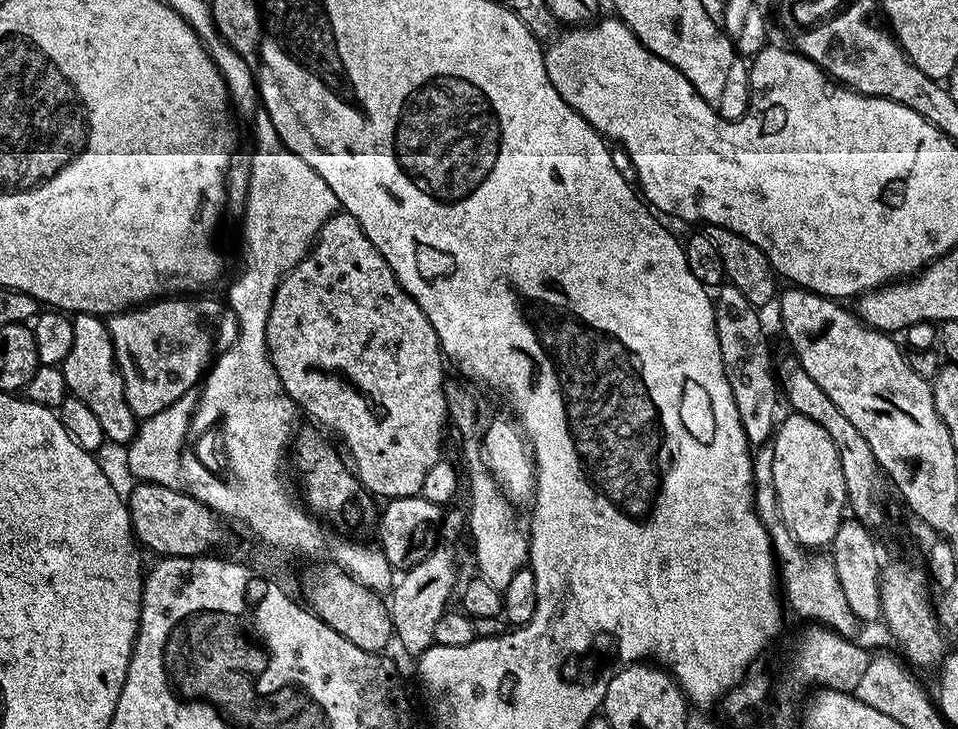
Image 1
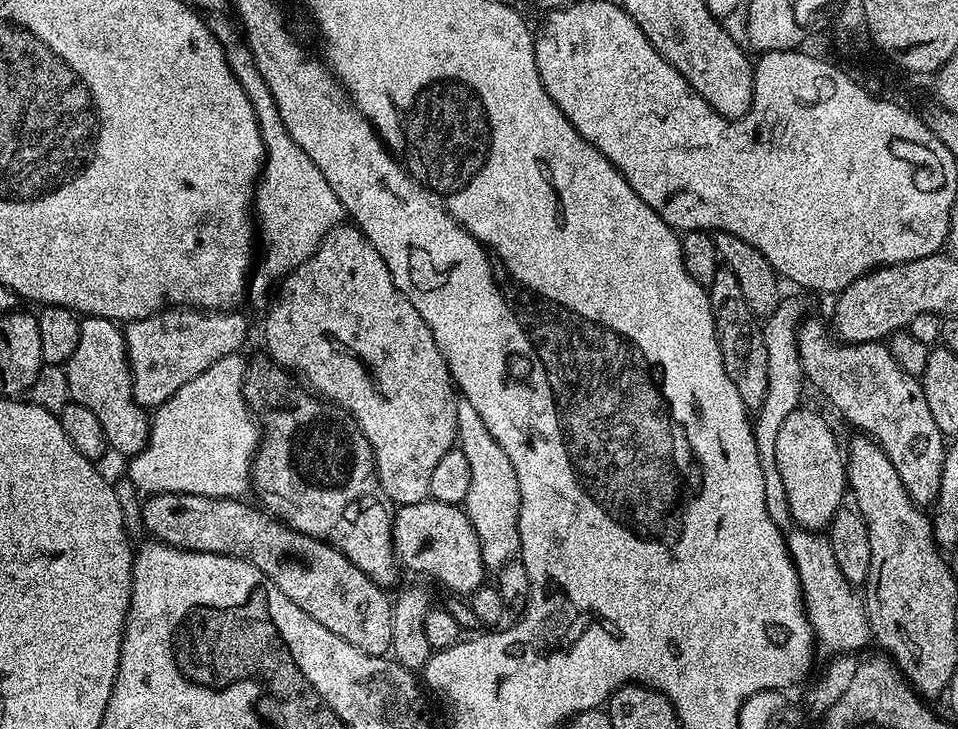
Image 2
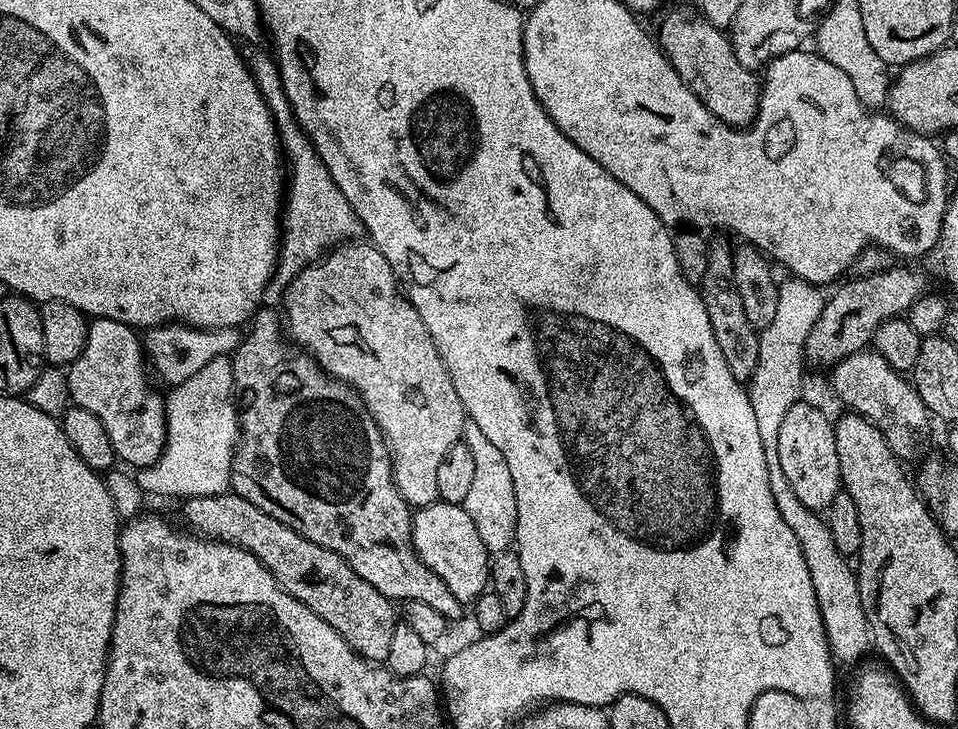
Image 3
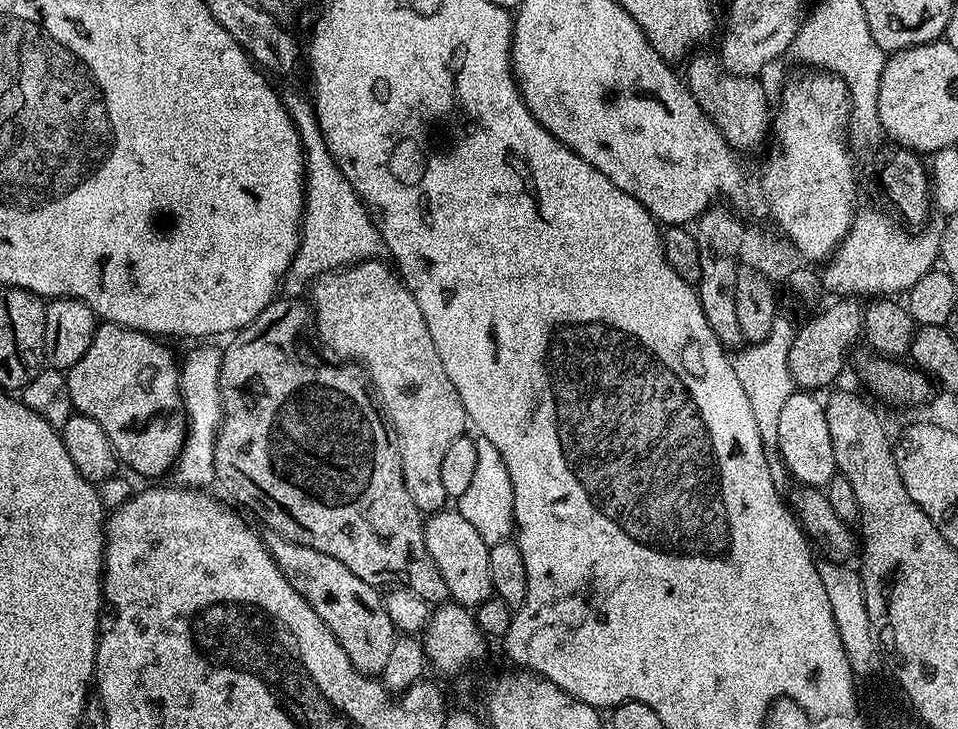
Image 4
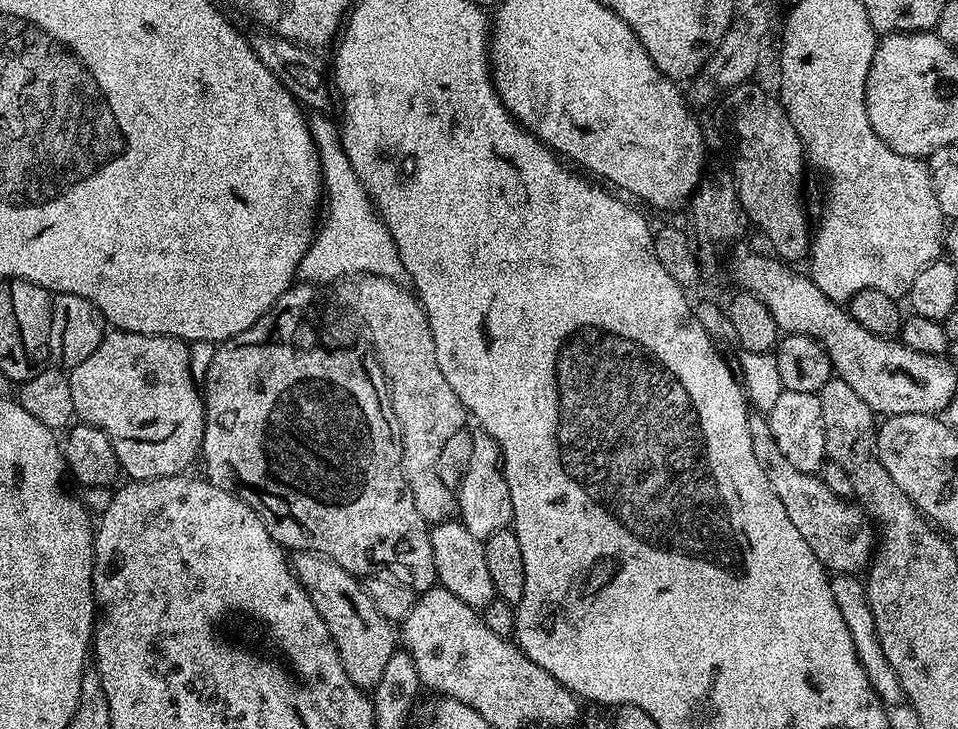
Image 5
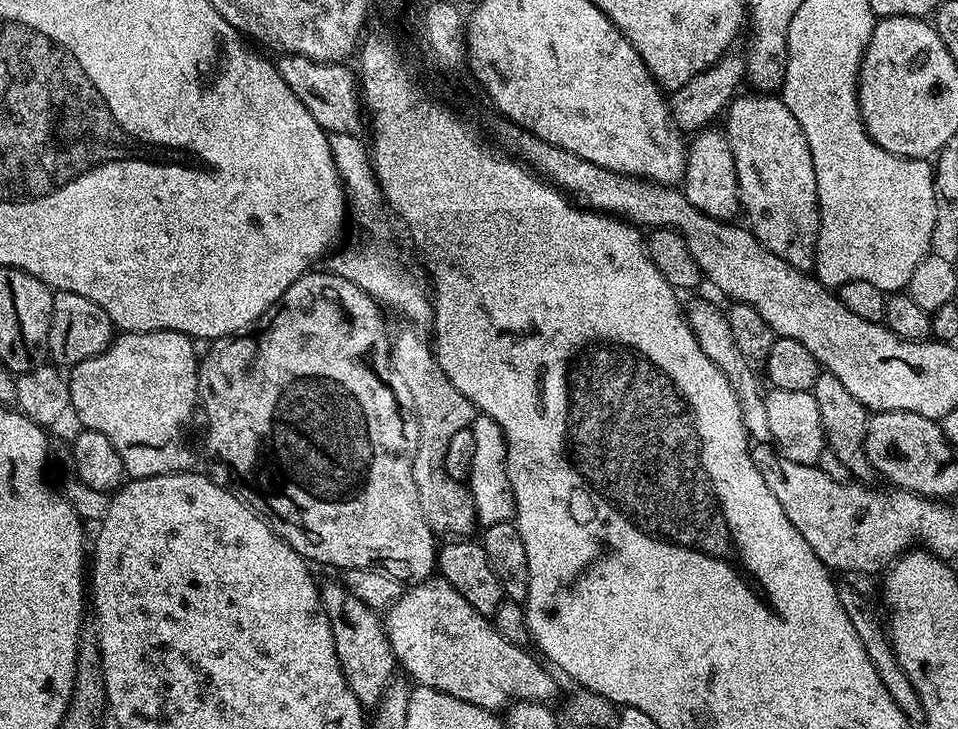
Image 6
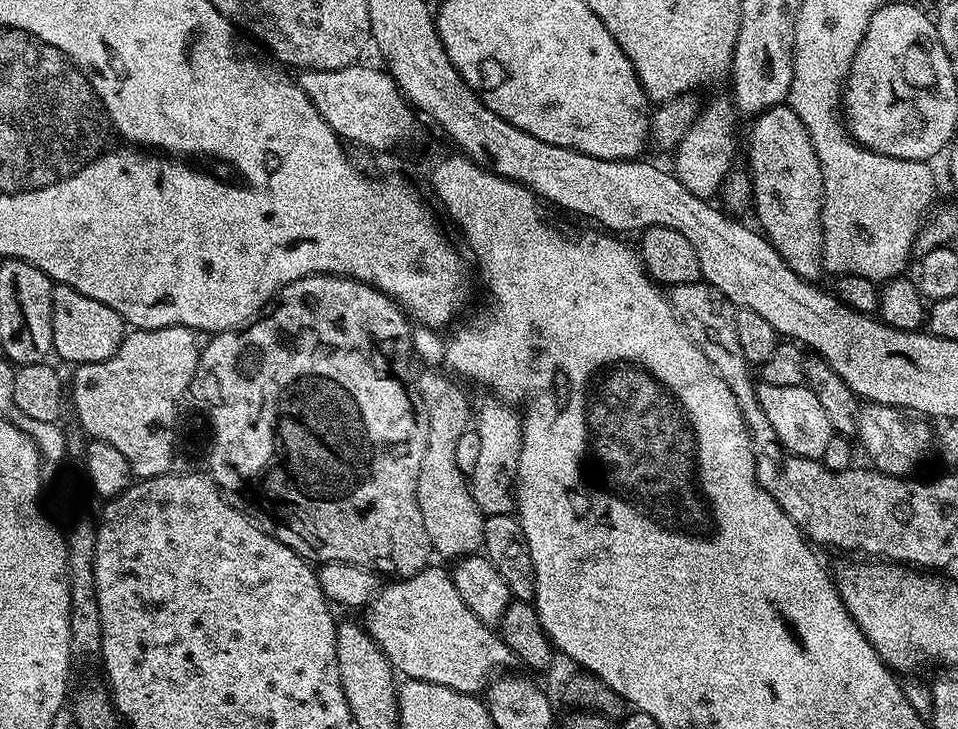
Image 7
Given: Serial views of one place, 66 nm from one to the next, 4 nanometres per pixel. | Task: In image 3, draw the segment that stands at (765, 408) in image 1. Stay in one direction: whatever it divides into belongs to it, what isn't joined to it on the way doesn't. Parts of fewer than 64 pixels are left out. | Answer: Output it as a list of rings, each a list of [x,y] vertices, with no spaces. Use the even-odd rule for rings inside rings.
[[[708,240],[708,262],[706,274],[698,285],[700,296],[704,299],[706,314],[710,314],[710,330],[714,330],[714,342],[718,342],[718,350],[722,350],[722,358],[726,358],[726,366],[730,366],[730,374],[741,382],[752,379],[758,366],[758,346],[760,333],[746,318],[746,310],[742,306],[742,294],[738,294],[738,286],[734,282],[734,248],[724,240]]]

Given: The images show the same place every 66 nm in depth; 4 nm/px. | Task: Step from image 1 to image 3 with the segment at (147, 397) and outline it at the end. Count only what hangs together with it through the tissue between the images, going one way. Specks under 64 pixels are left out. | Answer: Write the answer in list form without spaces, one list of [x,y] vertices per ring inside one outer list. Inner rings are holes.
[[[169,322],[158,324],[143,333],[144,355],[151,371],[167,386],[186,382],[202,368],[219,356],[231,357],[242,339],[239,327],[235,328],[191,328],[189,324]]]

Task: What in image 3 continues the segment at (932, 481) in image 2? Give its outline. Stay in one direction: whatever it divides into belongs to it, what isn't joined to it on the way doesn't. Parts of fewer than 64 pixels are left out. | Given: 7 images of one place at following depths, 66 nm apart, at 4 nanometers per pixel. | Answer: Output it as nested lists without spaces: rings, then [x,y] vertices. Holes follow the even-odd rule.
[[[874,350],[850,354],[842,362],[833,364],[830,369],[832,388],[840,395],[845,409],[864,416],[874,426],[878,426],[886,442],[901,461],[909,462],[916,456],[924,431],[928,428],[930,413],[915,387],[901,373],[894,371]]]

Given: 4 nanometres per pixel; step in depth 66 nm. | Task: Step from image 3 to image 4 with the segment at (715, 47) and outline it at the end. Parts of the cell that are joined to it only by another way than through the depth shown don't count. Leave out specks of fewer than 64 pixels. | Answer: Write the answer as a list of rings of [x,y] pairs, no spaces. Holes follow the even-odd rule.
[[[703,52],[696,54],[701,56],[693,55],[687,61],[686,83],[698,106],[706,109],[713,124],[732,148],[743,150],[755,144],[763,145],[770,132],[770,104],[768,108],[768,96],[759,84],[760,80],[756,76],[729,75],[722,70],[721,61],[713,53],[712,57],[710,53]]]

